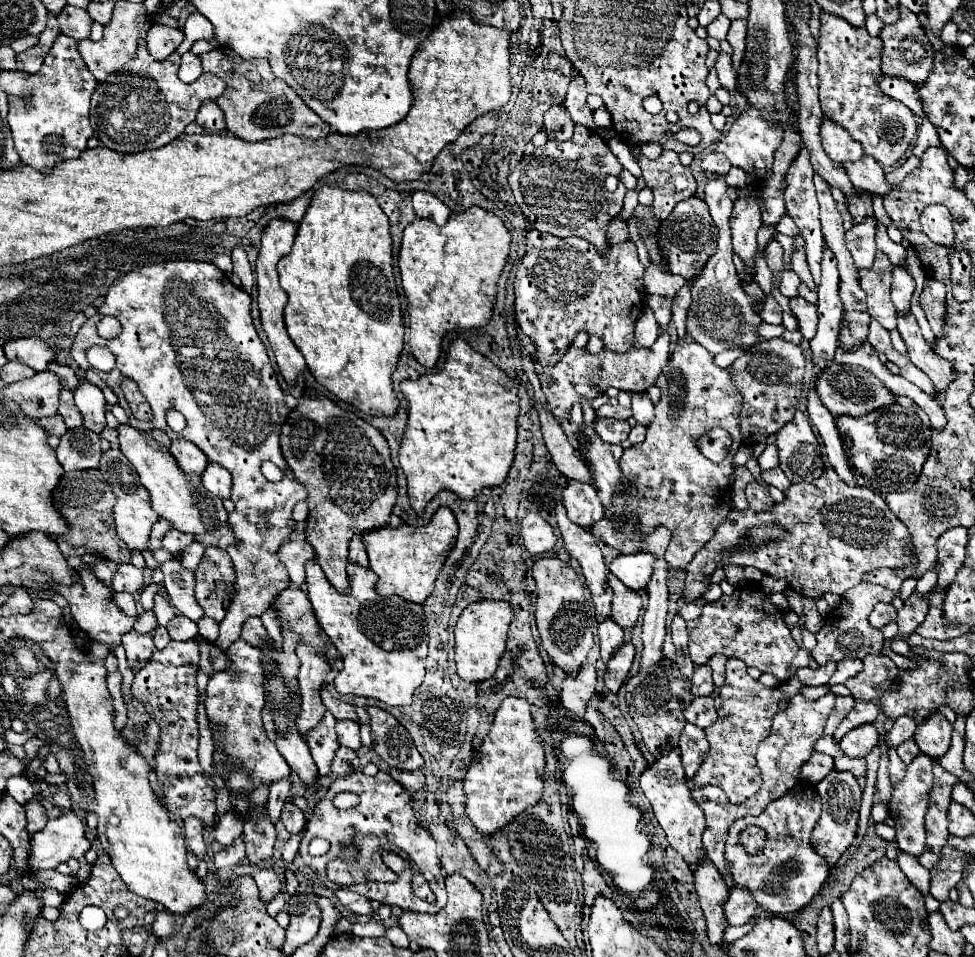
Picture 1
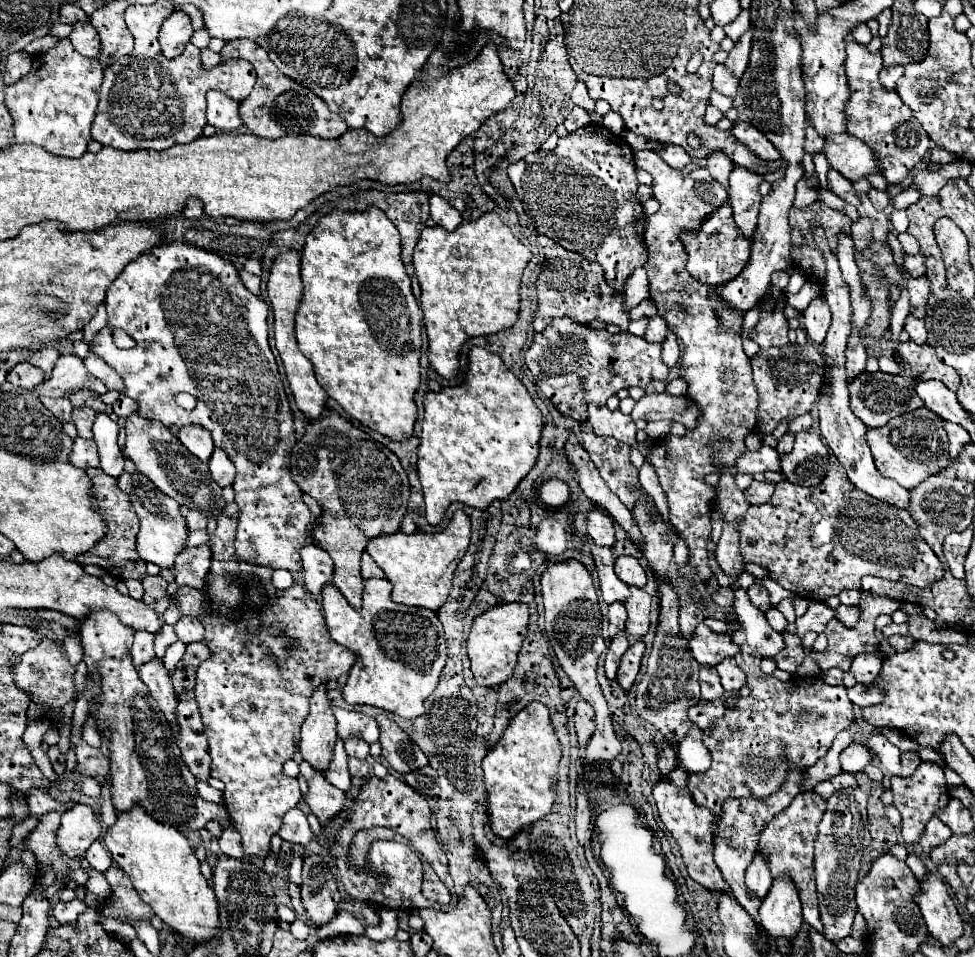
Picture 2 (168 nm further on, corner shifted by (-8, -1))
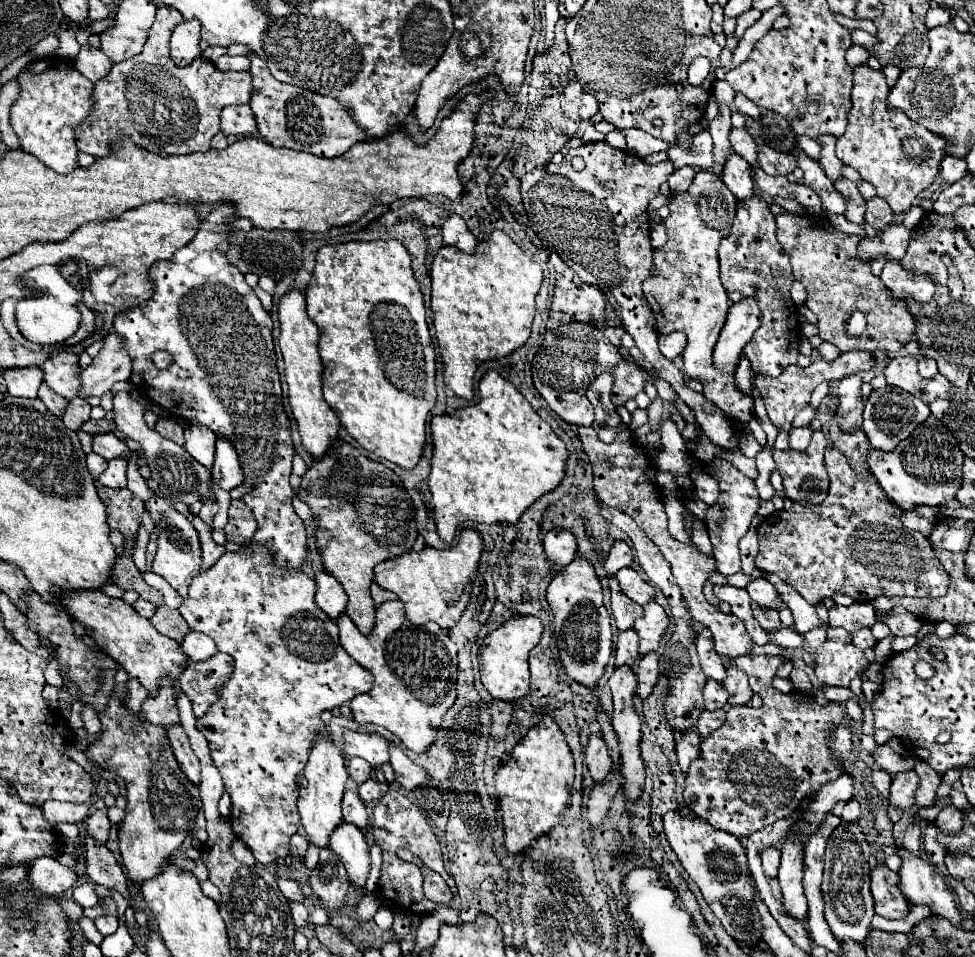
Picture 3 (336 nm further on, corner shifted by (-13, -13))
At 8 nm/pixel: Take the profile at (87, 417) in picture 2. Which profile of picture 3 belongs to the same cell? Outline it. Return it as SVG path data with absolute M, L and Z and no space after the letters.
M103 432L103 434L93 434L93 452L103 456L105 460L117 458L117 456L127 456L129 450L125 446L123 440L119 440L115 434L111 432Z

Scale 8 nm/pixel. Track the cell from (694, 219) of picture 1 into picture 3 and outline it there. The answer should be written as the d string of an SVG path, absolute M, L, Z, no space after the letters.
M759 194L738 202L731 234L719 244L719 266L721 282L729 300L739 302L741 298L753 296L761 308L761 325L743 350L751 360L751 370L757 374L779 376L779 372L789 364L797 362L801 328L797 324L799 312L789 296L791 282L795 280L791 264L775 238L775 216Z

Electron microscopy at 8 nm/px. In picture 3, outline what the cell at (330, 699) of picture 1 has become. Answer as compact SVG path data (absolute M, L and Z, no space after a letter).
M345 730L343 734L345 756L359 756L367 760L373 768L383 762L389 762L387 746L389 742L379 734L359 734L353 730Z

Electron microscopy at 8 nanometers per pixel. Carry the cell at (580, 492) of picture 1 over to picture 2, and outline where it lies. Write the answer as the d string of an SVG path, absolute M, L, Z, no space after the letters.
M594 508L588 514L588 534L596 546L606 546L606 548L614 546L616 542L614 522L602 508Z

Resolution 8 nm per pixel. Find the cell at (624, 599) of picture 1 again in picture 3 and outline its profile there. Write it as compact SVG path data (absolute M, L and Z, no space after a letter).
M655 600L647 602L647 606L643 606L643 610L645 610L645 614L641 618L637 618L635 626L633 626L633 630L639 634L641 656L659 648L661 636L669 626L669 616Z

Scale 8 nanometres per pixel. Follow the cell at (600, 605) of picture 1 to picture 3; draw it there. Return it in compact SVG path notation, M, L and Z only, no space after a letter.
M633 628L619 632L617 644L615 644L615 666L621 666L621 664L633 666L637 658L639 658L639 638L633 632Z

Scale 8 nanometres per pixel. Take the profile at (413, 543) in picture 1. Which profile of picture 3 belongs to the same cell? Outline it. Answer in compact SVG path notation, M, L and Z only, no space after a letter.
M465 528L461 532L459 542L449 550L437 550L431 546L425 546L421 552L405 552L399 558L391 558L387 562L379 562L375 566L375 582L397 594L397 598L403 602L405 618L413 624L427 624L429 620L437 622L441 628L453 628L457 620L461 618L469 594L471 584L477 576L477 564L483 550L481 536Z

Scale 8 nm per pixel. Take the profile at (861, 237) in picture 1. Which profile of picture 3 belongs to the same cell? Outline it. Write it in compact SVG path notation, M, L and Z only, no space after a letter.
M875 196L866 204L865 220L866 222L878 229L883 230L892 223L893 210L883 202L883 198Z

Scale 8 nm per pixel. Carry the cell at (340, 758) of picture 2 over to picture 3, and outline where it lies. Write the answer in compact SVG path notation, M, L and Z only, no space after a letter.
M351 790L345 792L345 796L343 796L343 818L345 818L347 822L357 824L361 830L365 830L367 824L369 824L365 804L363 804L361 798L359 798L355 792L351 792Z

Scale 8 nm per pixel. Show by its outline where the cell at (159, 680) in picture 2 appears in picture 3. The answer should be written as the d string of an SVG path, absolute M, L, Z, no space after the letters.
M171 726L171 730L167 730L167 736L169 736L169 742L171 742L171 748L173 748L173 754L181 766L181 770L187 774L187 778L191 778L191 782L199 782L201 778L201 770L199 770L199 760L197 756L193 754L191 746L189 746L189 738L183 730L183 726Z

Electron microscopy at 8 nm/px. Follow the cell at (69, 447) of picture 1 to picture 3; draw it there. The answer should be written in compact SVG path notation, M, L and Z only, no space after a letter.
M91 452L91 454L87 454L87 470L89 470L89 474L91 474L91 478L93 480L97 480L97 476L107 468L107 460L105 458L101 458L99 454L95 454L95 452Z

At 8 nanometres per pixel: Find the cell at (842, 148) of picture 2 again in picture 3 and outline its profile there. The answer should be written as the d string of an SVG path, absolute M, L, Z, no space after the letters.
M823 134L823 136L819 138L819 144L821 144L821 148L823 148L819 164L821 164L821 168L825 170L825 174L827 174L827 178L829 178L831 182L837 182L837 180L843 178L841 170L843 170L843 166L845 166L845 164L839 162L839 158L835 156L835 140L837 140L837 138L831 138L831 134Z

